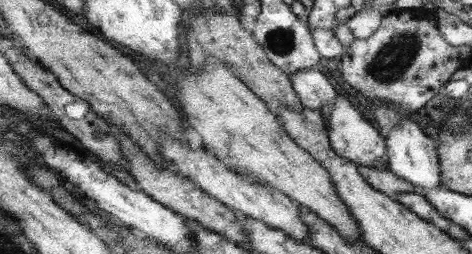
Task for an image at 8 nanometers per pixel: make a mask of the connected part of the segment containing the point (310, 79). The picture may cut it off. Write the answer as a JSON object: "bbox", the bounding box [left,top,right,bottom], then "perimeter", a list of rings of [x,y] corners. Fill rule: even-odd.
{"bbox":[290,67,337,110],"perimeter":[[[318,67],[300,70],[300,72],[290,75],[290,80],[306,108],[321,110],[323,106],[332,104],[337,97],[334,86],[328,82],[328,78],[320,72]]]}

